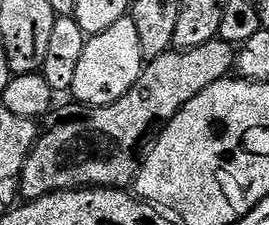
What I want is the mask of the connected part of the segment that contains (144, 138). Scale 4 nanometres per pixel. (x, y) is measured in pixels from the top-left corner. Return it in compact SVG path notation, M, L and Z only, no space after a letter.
M219 39L202 43L202 47L169 51L151 58L145 64L140 78L118 99L109 105L81 105L72 103L69 109L57 108L47 118L48 130L41 132L36 145L20 173L19 196L25 202L36 201L48 193L63 193L66 189L123 189L127 190L140 173L142 158L160 136L160 130L178 115L178 111L194 95L206 91L214 83L225 80L233 72L237 50Z

